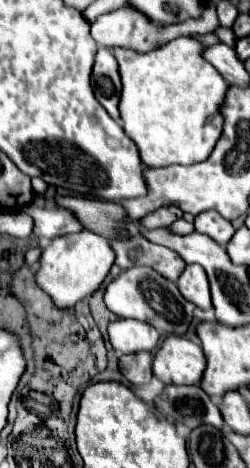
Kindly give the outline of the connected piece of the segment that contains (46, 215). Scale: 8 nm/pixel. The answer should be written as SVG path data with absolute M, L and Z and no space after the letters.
M29 204L25 208L25 212L33 218L33 222L35 222L33 230L35 230L35 236L39 236L39 238L53 240L55 236L83 230L83 226L71 216L71 212L67 212L65 208L59 208L59 206L39 208L39 206Z

